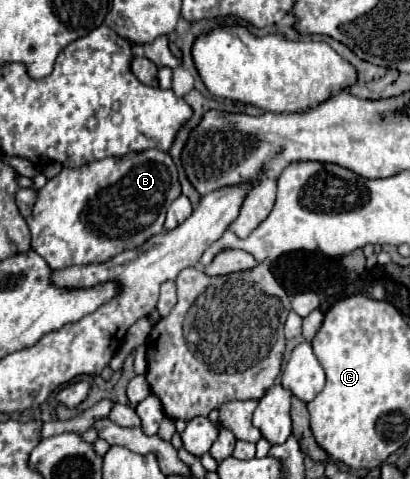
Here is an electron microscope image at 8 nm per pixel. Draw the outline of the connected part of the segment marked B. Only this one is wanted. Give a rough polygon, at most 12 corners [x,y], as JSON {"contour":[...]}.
{"contour":[[159,149],[63,169],[39,189],[31,249],[103,263],[163,233],[179,195]]}

